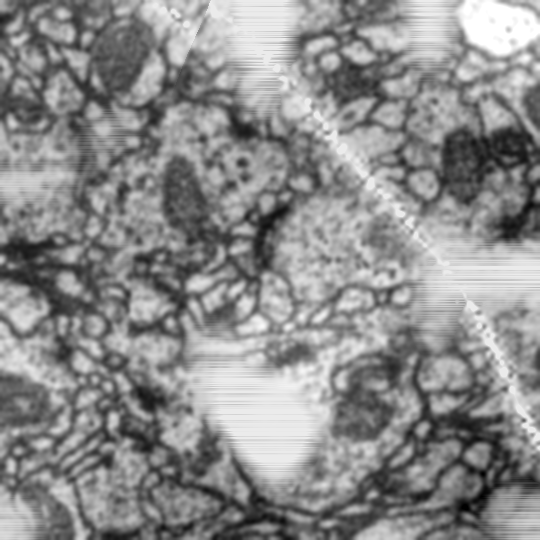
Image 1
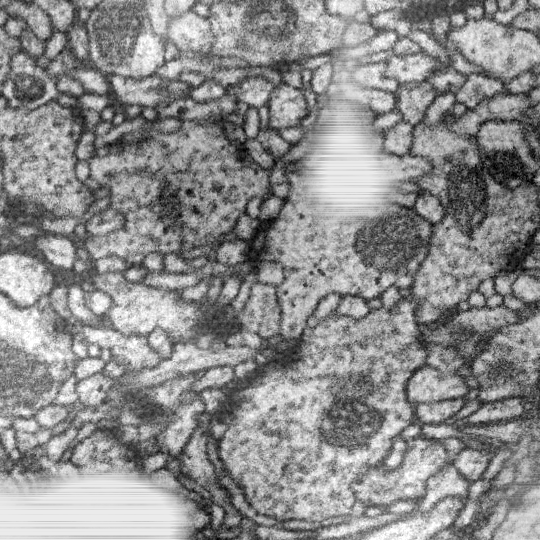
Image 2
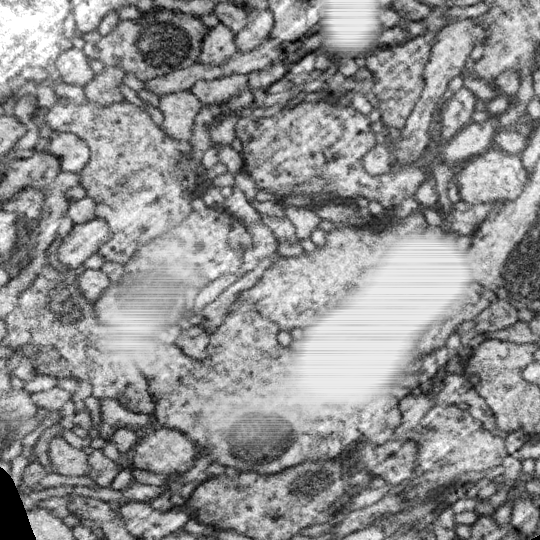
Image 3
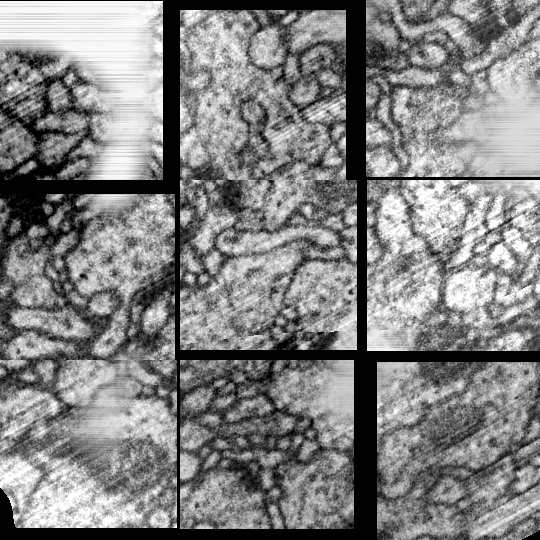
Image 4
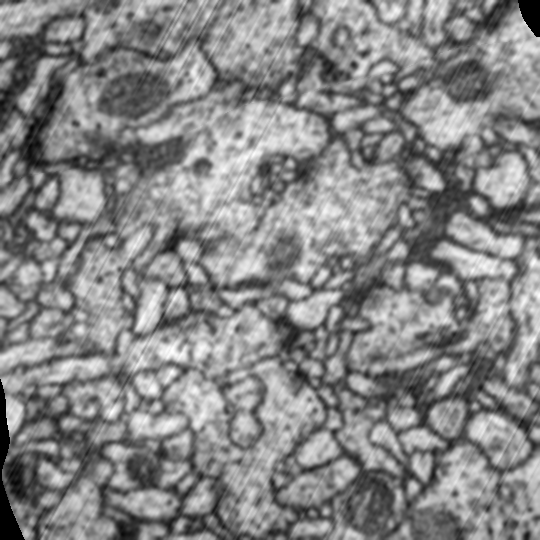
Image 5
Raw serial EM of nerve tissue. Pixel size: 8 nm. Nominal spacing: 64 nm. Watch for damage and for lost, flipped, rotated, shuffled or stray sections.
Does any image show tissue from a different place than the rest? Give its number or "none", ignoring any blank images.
none

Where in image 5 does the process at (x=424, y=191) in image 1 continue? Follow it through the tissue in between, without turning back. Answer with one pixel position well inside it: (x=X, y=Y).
(x=144, y=383)

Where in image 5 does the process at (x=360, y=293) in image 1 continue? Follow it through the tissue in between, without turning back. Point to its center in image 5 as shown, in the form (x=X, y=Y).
(x=166, y=265)

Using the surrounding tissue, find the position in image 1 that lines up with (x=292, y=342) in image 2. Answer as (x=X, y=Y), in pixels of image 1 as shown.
(x=303, y=333)

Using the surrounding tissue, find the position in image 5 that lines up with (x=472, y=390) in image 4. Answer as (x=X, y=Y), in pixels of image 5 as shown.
(x=110, y=126)

